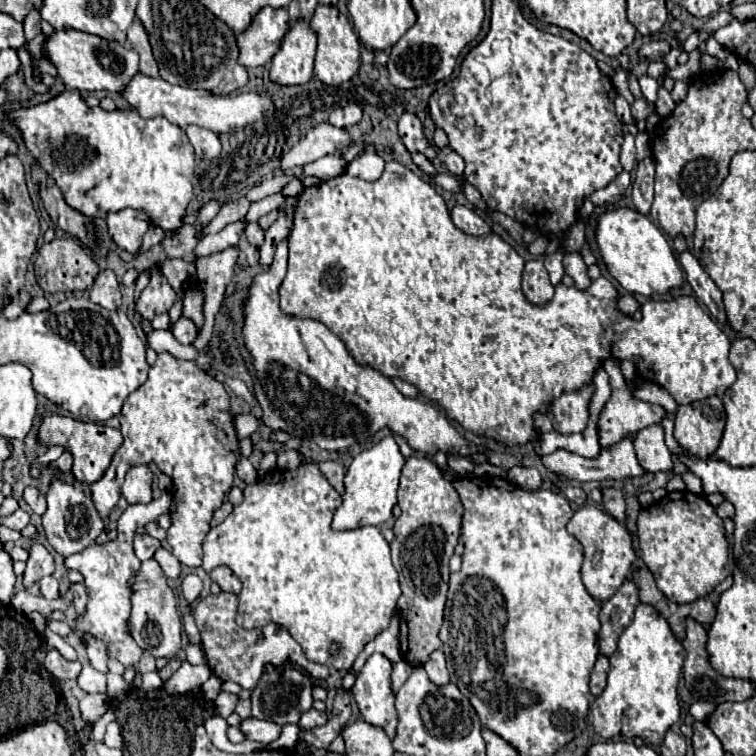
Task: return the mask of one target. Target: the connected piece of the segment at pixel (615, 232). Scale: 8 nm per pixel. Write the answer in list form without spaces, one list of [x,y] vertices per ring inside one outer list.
[[[619,207],[619,209],[609,209],[609,211],[601,213],[597,219],[597,227],[595,227],[595,241],[597,241],[603,261],[607,265],[607,271],[629,293],[639,293],[639,295],[649,297],[649,295],[665,295],[669,289],[681,287],[681,269],[673,257],[673,251],[671,251],[667,239],[663,237],[659,227],[653,221],[649,221],[649,217],[641,215],[639,211]]]

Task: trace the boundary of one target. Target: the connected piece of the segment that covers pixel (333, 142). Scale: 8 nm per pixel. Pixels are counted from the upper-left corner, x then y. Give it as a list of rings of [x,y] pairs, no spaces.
[[[329,123],[315,125],[289,153],[283,154],[278,166],[274,170],[275,177],[283,175],[286,169],[295,165],[313,163],[325,155],[341,155],[351,145],[351,137],[347,129],[333,127]]]

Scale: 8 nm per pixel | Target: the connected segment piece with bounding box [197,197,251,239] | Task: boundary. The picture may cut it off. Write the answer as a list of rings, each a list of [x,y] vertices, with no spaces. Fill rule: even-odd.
[[[244,197],[227,201],[227,203],[221,207],[221,211],[217,213],[217,217],[215,217],[211,223],[207,223],[207,225],[197,233],[197,239],[201,239],[203,235],[209,235],[209,233],[217,233],[217,231],[221,231],[225,225],[229,225],[229,223],[233,223],[233,221],[239,221],[239,219],[247,213],[249,205],[251,205],[251,203]]]

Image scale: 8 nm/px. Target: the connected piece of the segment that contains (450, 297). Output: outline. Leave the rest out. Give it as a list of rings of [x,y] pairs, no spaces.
[[[389,161],[385,165],[383,175],[369,183],[357,177],[351,177],[347,173],[329,179],[325,183],[313,185],[303,189],[303,193],[297,197],[297,209],[295,209],[295,225],[289,235],[289,267],[287,277],[283,279],[279,287],[279,305],[285,315],[301,317],[301,319],[315,319],[329,327],[339,339],[347,345],[351,357],[359,365],[369,365],[377,369],[379,373],[387,377],[399,377],[413,383],[419,393],[423,393],[427,399],[437,401],[451,419],[455,419],[463,429],[485,435],[495,439],[503,445],[525,445],[527,441],[537,439],[537,431],[533,427],[533,415],[535,413],[547,413],[549,403],[557,399],[563,391],[575,391],[583,385],[587,385],[595,371],[601,367],[601,363],[609,357],[621,357],[621,359],[633,359],[637,363],[637,375],[641,375],[649,383],[657,383],[663,389],[667,389],[679,405],[689,405],[699,399],[707,399],[711,395],[723,397],[723,393],[735,383],[735,369],[729,363],[729,339],[719,329],[719,325],[699,307],[695,297],[681,295],[671,301],[655,301],[649,299],[645,303],[645,315],[641,321],[633,321],[631,317],[623,315],[617,309],[617,291],[615,287],[605,279],[595,279],[595,285],[591,285],[585,293],[575,287],[565,287],[563,283],[555,285],[555,295],[545,305],[531,305],[523,291],[521,291],[521,273],[523,273],[525,259],[509,245],[505,243],[497,233],[487,233],[485,237],[467,235],[461,229],[457,229],[451,221],[451,215],[447,211],[445,201],[441,195],[421,177],[417,177],[413,171],[405,169],[397,161]]]

